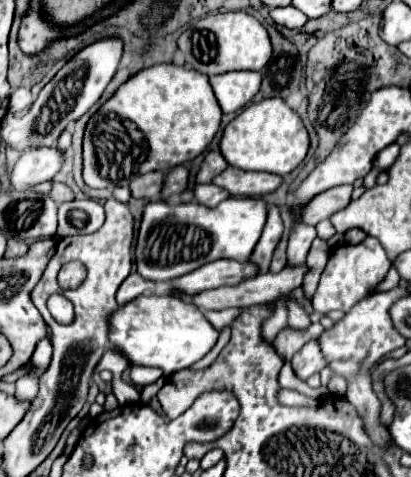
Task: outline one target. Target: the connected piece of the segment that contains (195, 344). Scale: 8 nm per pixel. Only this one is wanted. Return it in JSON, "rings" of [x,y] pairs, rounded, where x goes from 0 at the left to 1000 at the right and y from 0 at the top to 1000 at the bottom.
{"rings":[[[345,616],[311,637],[282,646],[268,667],[268,730],[297,738],[316,767],[375,767],[394,771],[399,788],[414,788],[443,771],[467,767],[496,751],[530,713],[530,696],[511,688],[491,650],[433,621]]]}

